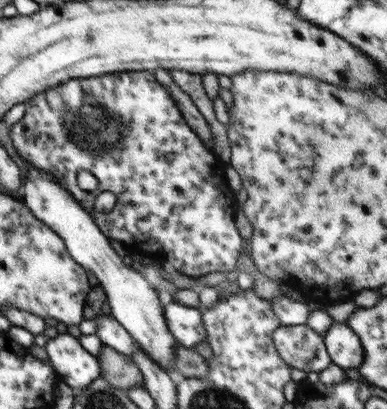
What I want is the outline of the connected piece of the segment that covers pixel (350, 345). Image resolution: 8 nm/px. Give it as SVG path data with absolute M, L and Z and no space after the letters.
M345 322L333 323L324 334L324 343L332 363L345 371L359 368L364 359L360 338Z

